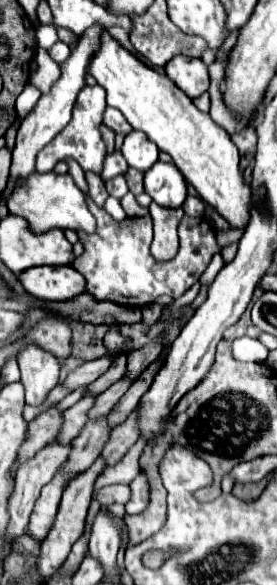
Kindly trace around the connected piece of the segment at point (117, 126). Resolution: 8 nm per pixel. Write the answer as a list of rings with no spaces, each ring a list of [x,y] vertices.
[[[106,108],[106,112],[104,112],[104,124],[108,128],[112,128],[116,134],[118,132],[122,132],[122,134],[130,134],[132,132],[132,126],[126,122],[126,118],[122,116],[122,112],[116,110],[116,108]]]

